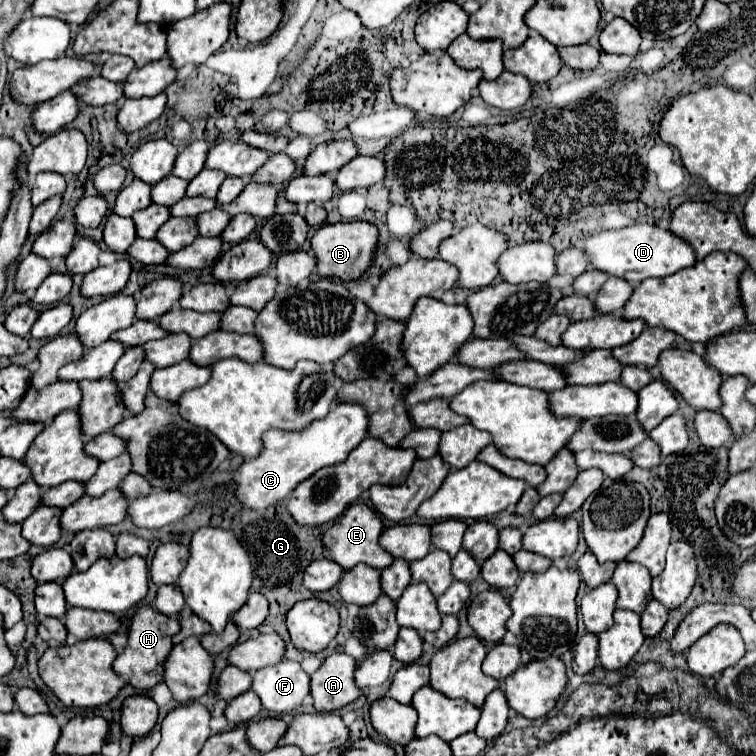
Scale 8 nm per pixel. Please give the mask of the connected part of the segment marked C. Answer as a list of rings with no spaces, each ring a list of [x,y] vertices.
[[[336,402],[332,404],[328,416],[312,420],[306,428],[296,432],[268,430],[262,436],[264,452],[260,458],[244,462],[236,472],[234,480],[238,484],[236,496],[250,508],[264,510],[270,504],[282,502],[298,482],[312,476],[318,468],[342,462],[352,448],[356,448],[368,436],[368,410],[362,404]]]

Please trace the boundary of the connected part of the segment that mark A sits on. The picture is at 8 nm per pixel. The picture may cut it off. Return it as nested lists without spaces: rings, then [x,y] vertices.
[[[330,654],[310,676],[310,694],[318,712],[334,712],[354,702],[362,692],[354,684],[356,660],[348,654]]]

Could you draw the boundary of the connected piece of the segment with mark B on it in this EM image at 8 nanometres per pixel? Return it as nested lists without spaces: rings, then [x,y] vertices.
[[[338,222],[324,224],[312,238],[312,250],[318,260],[318,276],[336,276],[344,282],[358,280],[374,260],[374,252],[378,248],[378,228],[370,222]]]

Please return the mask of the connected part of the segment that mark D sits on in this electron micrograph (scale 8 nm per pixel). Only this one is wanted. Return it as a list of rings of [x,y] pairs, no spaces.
[[[638,222],[628,228],[594,234],[584,242],[584,250],[594,268],[624,278],[630,284],[640,284],[646,278],[664,278],[696,262],[694,248],[688,246],[686,240],[650,222]]]

